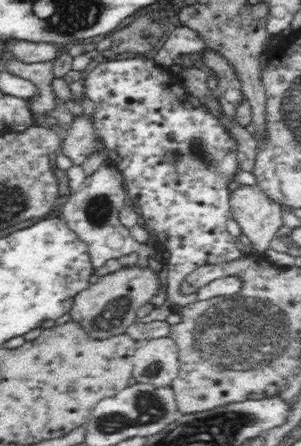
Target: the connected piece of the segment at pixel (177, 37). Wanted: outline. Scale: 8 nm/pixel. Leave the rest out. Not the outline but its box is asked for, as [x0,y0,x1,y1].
[153,27,207,67]

